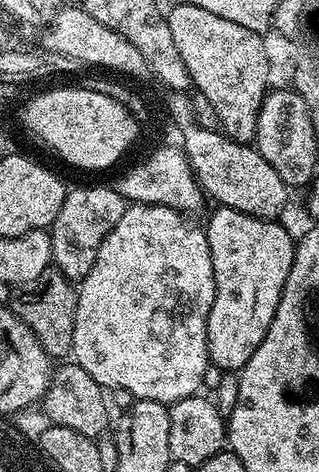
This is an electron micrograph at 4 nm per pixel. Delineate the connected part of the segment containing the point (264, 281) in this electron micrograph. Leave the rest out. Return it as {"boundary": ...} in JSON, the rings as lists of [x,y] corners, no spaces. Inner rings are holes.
{"boundary":[[[221,206],[213,207],[212,217],[206,223],[210,258],[214,266],[214,306],[210,306],[208,315],[208,358],[224,372],[236,372],[244,368],[246,362],[258,350],[262,338],[266,338],[266,330],[270,330],[270,322],[278,310],[278,302],[282,298],[282,290],[286,286],[286,278],[290,274],[292,259],[296,253],[294,236],[287,232],[275,219],[263,220],[252,217],[248,213]]]}

